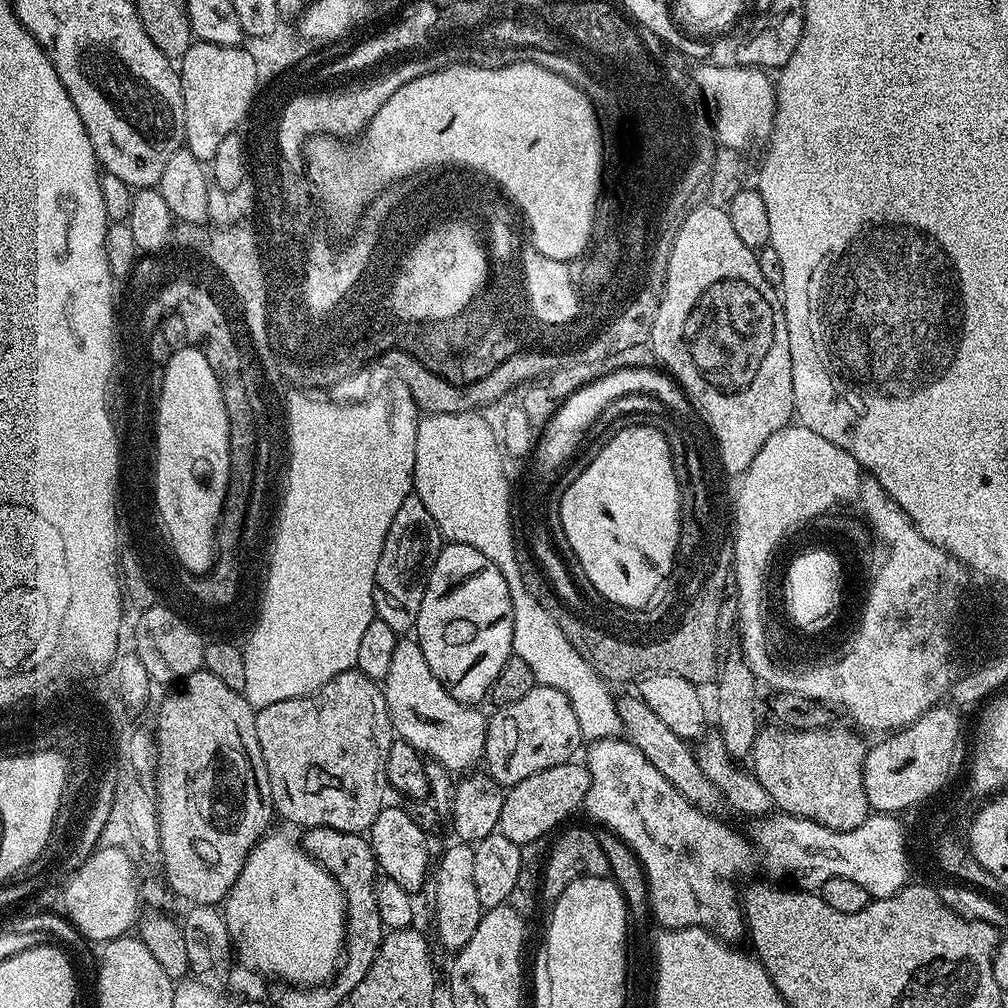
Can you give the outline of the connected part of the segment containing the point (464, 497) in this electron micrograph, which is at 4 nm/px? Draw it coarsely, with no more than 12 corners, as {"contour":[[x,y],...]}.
{"contour":[[476,412],[425,415],[414,494],[486,554],[512,650],[562,690],[581,737],[621,735],[617,697],[526,590],[505,457]]}

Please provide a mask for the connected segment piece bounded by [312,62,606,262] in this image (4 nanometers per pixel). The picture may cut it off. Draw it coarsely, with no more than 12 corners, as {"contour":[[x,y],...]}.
{"contour":[[531,62],[394,91],[357,149],[328,208],[436,160],[492,172],[547,258],[593,239],[597,108]]}

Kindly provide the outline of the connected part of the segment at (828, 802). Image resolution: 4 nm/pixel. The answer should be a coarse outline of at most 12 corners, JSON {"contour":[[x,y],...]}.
{"contour":[[851,727],[757,731],[781,813],[849,832],[870,815]]}

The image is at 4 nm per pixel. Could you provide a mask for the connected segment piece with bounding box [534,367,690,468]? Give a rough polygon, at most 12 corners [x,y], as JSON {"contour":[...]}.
{"contour":[[655,367],[600,374],[561,399],[534,464],[552,468],[606,406],[644,393],[688,412],[680,385]]}

